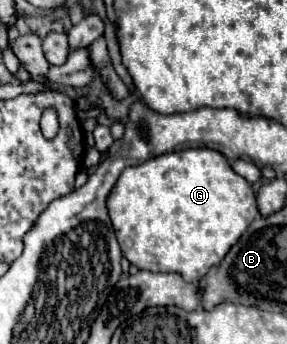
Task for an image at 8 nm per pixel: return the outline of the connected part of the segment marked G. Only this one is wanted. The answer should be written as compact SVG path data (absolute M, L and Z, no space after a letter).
M192 148L126 168L112 188L108 212L130 264L150 272L176 272L188 282L198 282L246 232L258 206L252 186L234 172L224 154Z

